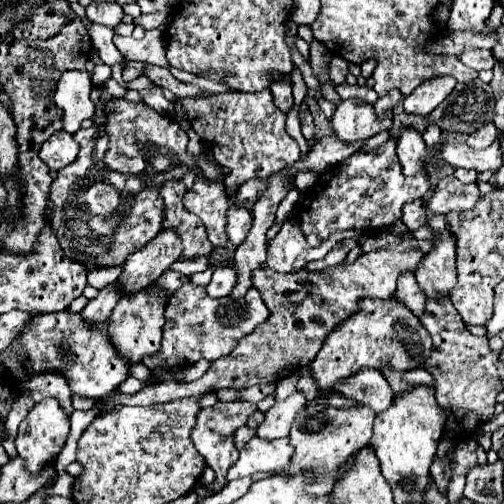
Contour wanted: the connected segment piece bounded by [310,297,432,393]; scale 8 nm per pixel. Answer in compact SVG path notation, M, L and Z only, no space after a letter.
M364 297L358 301L358 313L336 325L330 337L326 337L310 367L314 371L318 391L330 393L340 379L358 373L360 367L382 369L382 365L390 365L396 371L422 367L430 357L430 347L430 333L422 327L420 319L410 309L406 309L404 303L400 303L396 297Z

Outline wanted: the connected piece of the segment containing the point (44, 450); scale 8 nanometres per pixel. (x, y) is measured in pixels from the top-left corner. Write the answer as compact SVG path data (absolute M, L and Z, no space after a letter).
M44 399L34 405L34 409L28 413L28 417L20 423L18 429L18 439L16 439L16 449L18 455L24 459L24 467L30 473L40 473L44 467L54 465L58 453L62 451L66 437L70 431L70 417L60 409L56 399Z

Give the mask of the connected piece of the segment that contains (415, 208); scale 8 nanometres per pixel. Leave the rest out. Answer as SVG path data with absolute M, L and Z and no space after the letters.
M412 201L404 205L402 223L408 227L408 231L416 231L426 223L426 211L422 209L422 201Z

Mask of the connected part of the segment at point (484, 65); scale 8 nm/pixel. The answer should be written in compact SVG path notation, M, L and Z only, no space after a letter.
M470 49L458 55L458 59L468 65L474 71L482 71L482 69L492 69L494 67L494 55L490 49Z

